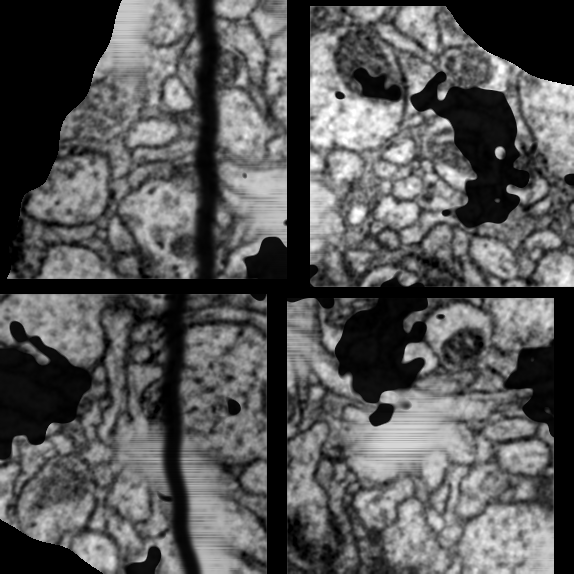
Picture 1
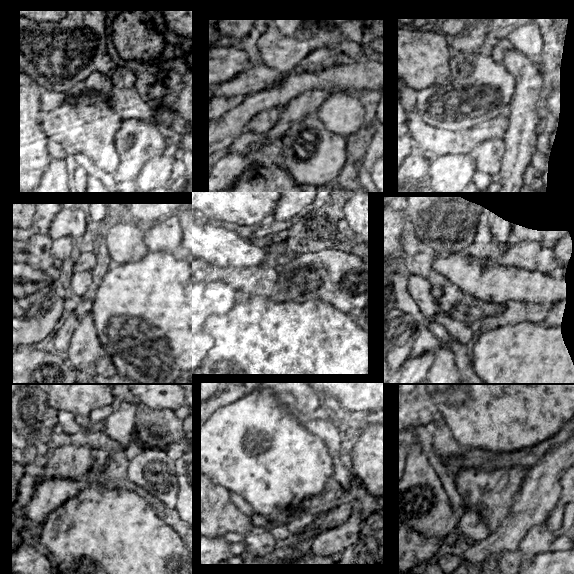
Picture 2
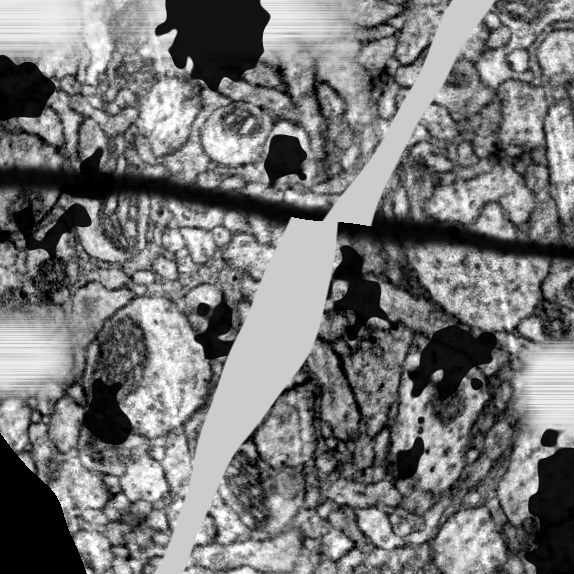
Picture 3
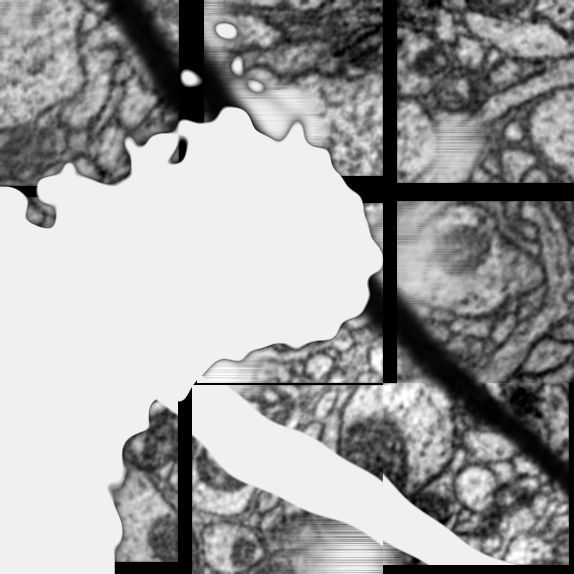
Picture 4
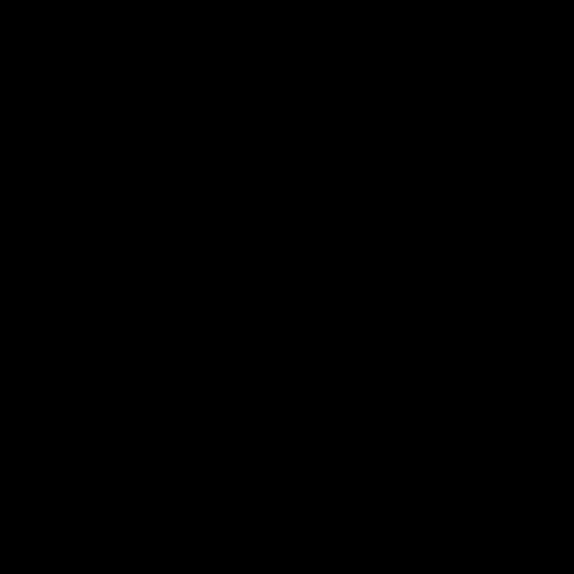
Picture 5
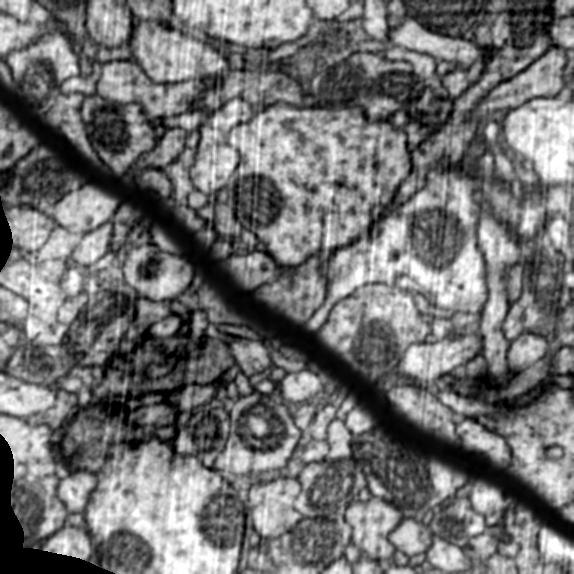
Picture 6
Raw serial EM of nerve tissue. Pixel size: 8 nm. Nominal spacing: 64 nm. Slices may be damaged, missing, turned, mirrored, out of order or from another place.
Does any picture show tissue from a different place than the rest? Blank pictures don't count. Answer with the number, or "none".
none

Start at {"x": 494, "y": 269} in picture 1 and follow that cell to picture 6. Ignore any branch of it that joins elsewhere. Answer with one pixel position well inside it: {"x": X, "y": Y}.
{"x": 255, "y": 358}

